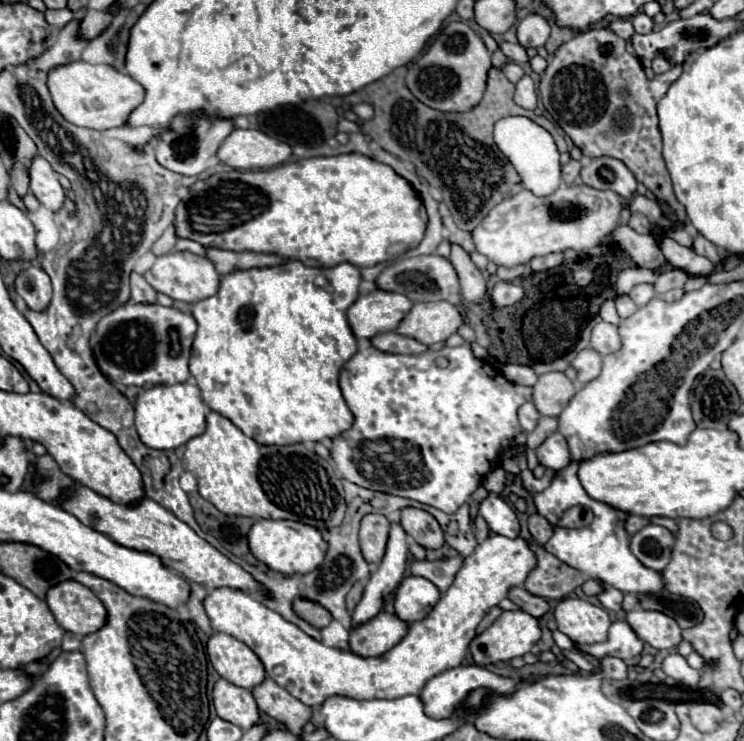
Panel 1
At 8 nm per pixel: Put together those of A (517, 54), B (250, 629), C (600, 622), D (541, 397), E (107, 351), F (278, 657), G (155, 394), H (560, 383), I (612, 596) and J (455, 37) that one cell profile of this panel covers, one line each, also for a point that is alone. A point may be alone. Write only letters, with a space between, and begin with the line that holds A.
A
B F
C
D H
E
G
I
J

